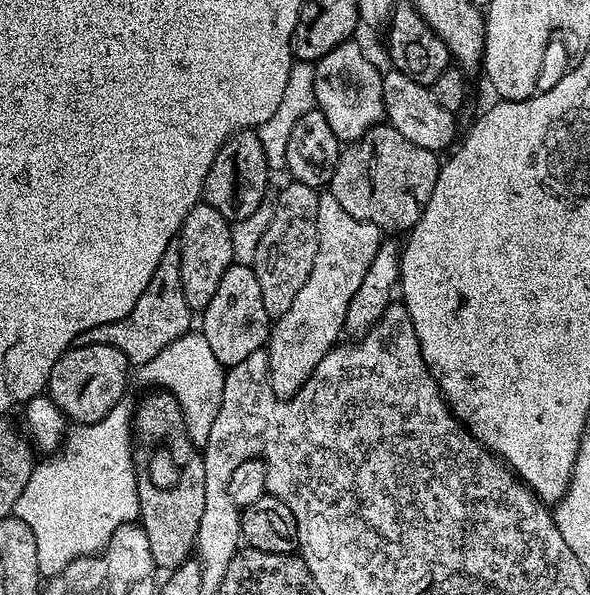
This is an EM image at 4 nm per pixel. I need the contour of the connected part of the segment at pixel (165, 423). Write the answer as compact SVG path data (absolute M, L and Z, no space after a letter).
M158 388L146 392L132 410L135 443L147 442L150 455L138 476L138 518L148 536L155 567L169 572L191 557L204 509L204 464L199 447L186 435L177 400Z

